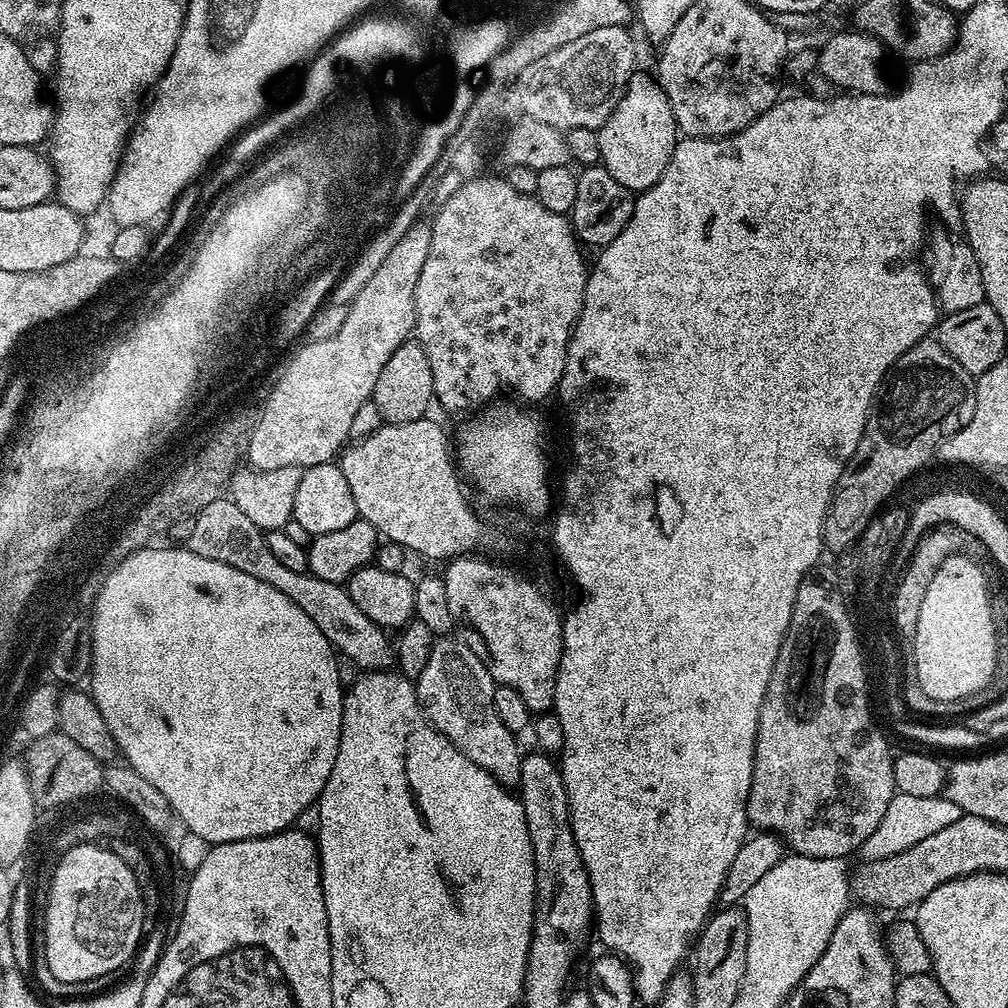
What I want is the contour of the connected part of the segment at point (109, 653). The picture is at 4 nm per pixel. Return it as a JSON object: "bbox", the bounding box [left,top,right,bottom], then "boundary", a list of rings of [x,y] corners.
{"bbox":[90,546,346,846],"boundary":[[[180,546],[180,548],[160,547],[146,547],[130,554],[109,574],[104,588],[95,598],[94,611],[96,610],[96,613],[93,614],[92,620],[90,619],[92,630],[92,670],[90,673],[92,688],[90,687],[90,695],[92,701],[98,706],[98,710],[102,710],[102,718],[106,718],[106,726],[110,726],[110,734],[114,734],[114,742],[123,763],[138,774],[142,774],[142,778],[146,778],[146,782],[150,782],[150,786],[154,786],[154,790],[158,790],[158,794],[162,794],[162,798],[166,798],[175,819],[181,820],[187,831],[204,839],[209,846],[283,832],[285,828],[293,827],[297,823],[296,819],[311,804],[313,807],[319,801],[322,790],[326,786],[326,778],[330,778],[330,770],[334,770],[334,758],[338,758],[338,742],[342,738],[342,710],[344,709],[344,693],[346,691],[345,685],[343,683],[340,685],[341,661],[338,659],[338,653],[326,638],[326,634],[322,634],[322,630],[318,630],[318,626],[314,626],[314,622],[310,622],[310,617],[303,610],[298,610],[298,606],[294,606],[294,602],[290,602],[290,598],[286,598],[286,594],[274,590],[274,586],[269,586],[266,582],[261,582],[259,578],[253,578],[252,575],[245,574],[242,570],[234,570],[234,566],[226,566],[226,562],[214,562],[214,558],[202,558],[202,554],[194,554],[187,546]]]}

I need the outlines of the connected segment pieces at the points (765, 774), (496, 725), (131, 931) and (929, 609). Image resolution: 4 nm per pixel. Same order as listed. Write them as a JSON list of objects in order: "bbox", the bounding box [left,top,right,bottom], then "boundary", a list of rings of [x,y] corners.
[{"bbox":[748,570,897,860],"boundary":[[[819,570],[809,572],[798,586],[790,626],[760,707],[748,795],[748,822],[753,829],[774,833],[795,855],[831,860],[859,853],[897,793],[894,753],[884,749],[884,741],[868,724],[860,656],[837,593],[833,575],[824,576]]]},{"bbox":[415,638,522,790],"boundary":[[[440,638],[426,658],[422,674],[415,677],[416,699],[428,717],[429,724],[442,733],[461,757],[470,758],[505,788],[512,790],[520,782],[522,752],[516,749],[517,733],[502,726],[498,710],[494,710],[494,690],[498,687],[490,670],[459,638]]]},{"bbox":[42,843,144,986],"boundary":[[[99,843],[76,845],[61,855],[52,872],[52,880],[48,890],[48,904],[42,908],[42,914],[44,914],[44,960],[48,963],[48,972],[54,979],[61,980],[64,984],[73,984],[73,986],[79,986],[90,979],[108,978],[111,972],[118,971],[124,963],[127,965],[135,956],[137,948],[141,944],[141,937],[144,935],[144,904],[134,874],[130,872],[130,867],[126,866],[126,863],[112,852],[111,847],[101,846]]]},{"bbox":[911,556,996,701],"boundary":[[[948,556],[930,581],[922,610],[918,614],[916,635],[911,641],[916,655],[914,677],[926,696],[932,700],[965,701],[988,686],[995,672],[996,621],[992,618],[992,601],[988,580],[979,563],[970,556]]]}]

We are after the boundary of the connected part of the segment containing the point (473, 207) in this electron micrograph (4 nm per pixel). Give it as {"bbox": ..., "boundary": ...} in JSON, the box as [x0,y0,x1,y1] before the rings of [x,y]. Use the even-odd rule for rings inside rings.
{"bbox":[414,174,589,412],"boundary":[[[477,174],[461,184],[459,190],[449,200],[439,205],[440,213],[430,220],[432,237],[425,265],[418,274],[417,288],[414,290],[414,310],[416,326],[414,339],[426,350],[426,362],[430,362],[432,371],[432,394],[437,405],[441,404],[448,412],[468,412],[471,408],[483,409],[487,400],[492,400],[500,392],[500,384],[509,388],[516,396],[524,400],[544,400],[555,393],[560,386],[562,370],[566,366],[568,340],[580,317],[584,291],[588,281],[589,265],[584,265],[582,245],[572,231],[572,221],[565,214],[554,214],[554,210],[546,210],[542,202],[530,194],[518,194],[514,186],[510,186],[507,178],[500,180],[496,176]]]}

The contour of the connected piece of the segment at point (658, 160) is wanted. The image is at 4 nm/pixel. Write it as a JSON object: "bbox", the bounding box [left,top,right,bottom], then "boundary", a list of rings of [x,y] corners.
{"bbox":[598,70,678,194],"boundary":[[[643,70],[633,72],[620,101],[598,130],[600,164],[614,178],[614,182],[622,182],[622,186],[626,186],[633,194],[644,192],[654,186],[658,178],[662,178],[662,170],[666,170],[678,139],[670,102],[659,83],[649,73],[648,76]]]}

